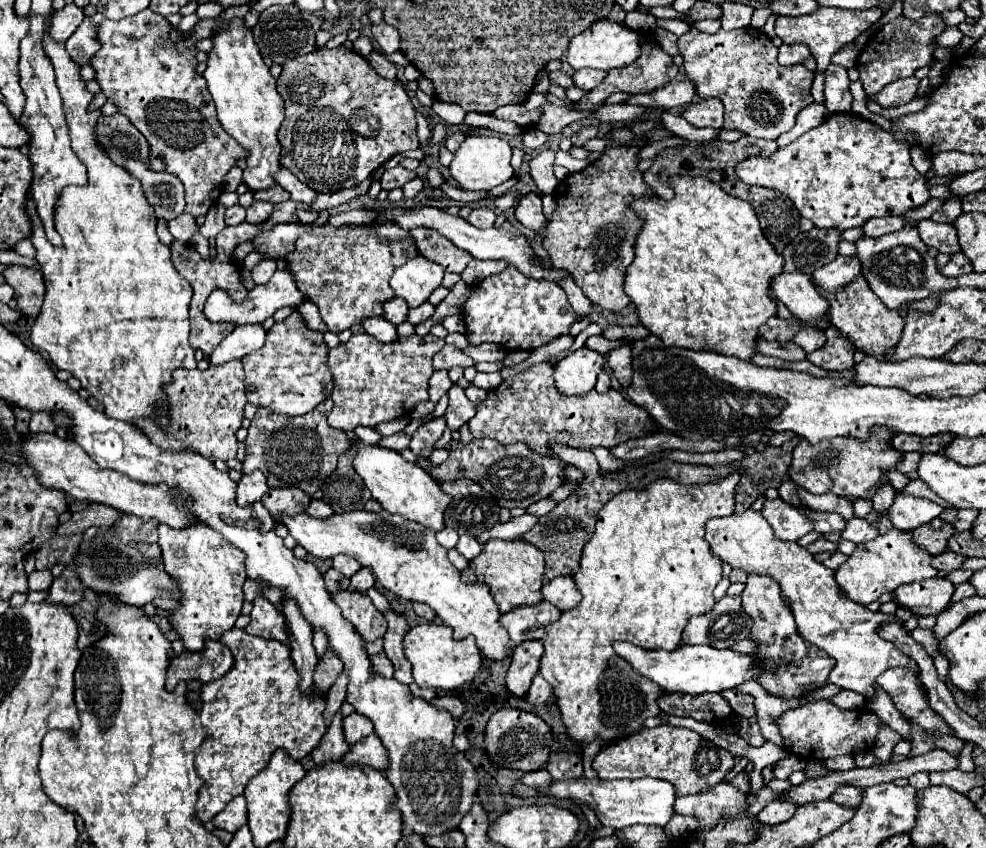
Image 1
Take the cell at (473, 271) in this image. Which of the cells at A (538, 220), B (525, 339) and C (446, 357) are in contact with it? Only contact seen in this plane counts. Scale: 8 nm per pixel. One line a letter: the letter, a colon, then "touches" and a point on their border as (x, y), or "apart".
A: apart
B: touches (489, 275)
C: apart

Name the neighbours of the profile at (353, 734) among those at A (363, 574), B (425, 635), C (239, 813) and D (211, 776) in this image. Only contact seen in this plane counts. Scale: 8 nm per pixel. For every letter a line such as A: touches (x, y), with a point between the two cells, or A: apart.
A: apart
B: apart
C: apart
D: apart

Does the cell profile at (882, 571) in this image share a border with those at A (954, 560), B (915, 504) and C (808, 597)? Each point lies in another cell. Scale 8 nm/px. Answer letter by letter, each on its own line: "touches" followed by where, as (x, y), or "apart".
A: touches (932, 565)
B: touches (901, 530)
C: touches (845, 594)

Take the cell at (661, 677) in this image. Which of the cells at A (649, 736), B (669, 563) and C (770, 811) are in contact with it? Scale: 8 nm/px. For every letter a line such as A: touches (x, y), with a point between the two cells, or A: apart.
A: apart
B: touches (642, 647)
C: apart

